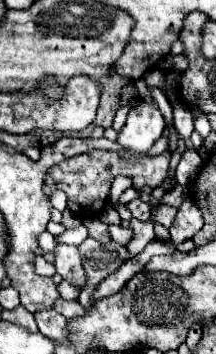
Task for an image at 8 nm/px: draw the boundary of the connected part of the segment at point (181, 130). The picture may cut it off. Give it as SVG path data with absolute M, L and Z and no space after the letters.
M186 107L174 109L174 127L176 127L176 131L178 131L180 137L190 137L190 133L194 131L192 113Z

